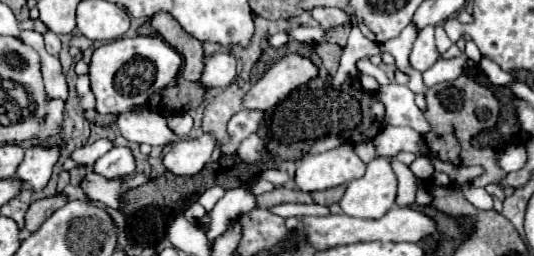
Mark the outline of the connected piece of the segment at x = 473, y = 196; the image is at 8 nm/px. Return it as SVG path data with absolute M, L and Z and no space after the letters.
M469 183L465 185L457 185L463 195L467 197L467 201L471 201L477 209L493 209L493 197L485 191L485 189L479 189L479 187L473 187Z

